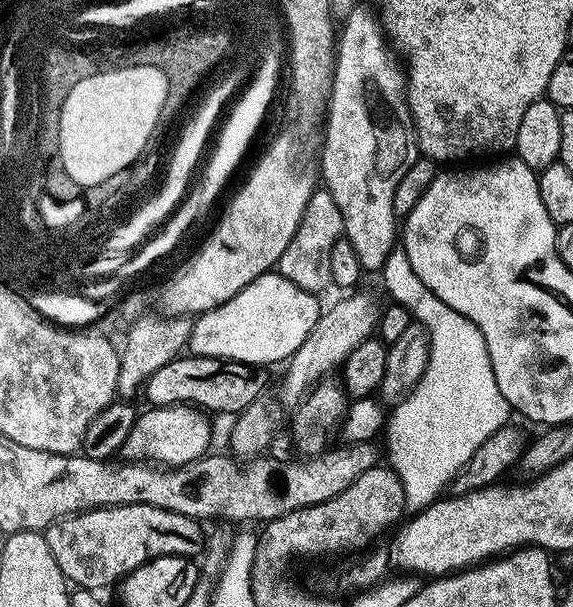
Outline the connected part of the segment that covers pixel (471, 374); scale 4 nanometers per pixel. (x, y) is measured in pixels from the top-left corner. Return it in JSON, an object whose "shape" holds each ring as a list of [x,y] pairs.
{"shape":[[[405,249],[393,251],[380,278],[386,282],[387,293],[400,306],[407,307],[430,335],[428,369],[416,390],[393,408],[384,431],[384,440],[390,446],[389,466],[404,485],[407,508],[417,513],[447,494],[464,465],[472,461],[476,449],[511,422],[512,408],[500,393],[500,385],[496,385],[496,373],[480,329],[468,317],[444,305],[416,277],[416,269],[412,269]]]}

